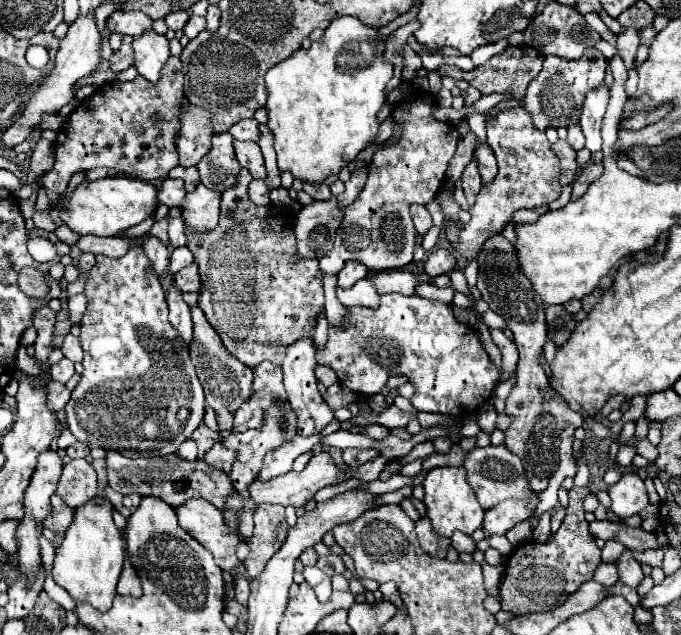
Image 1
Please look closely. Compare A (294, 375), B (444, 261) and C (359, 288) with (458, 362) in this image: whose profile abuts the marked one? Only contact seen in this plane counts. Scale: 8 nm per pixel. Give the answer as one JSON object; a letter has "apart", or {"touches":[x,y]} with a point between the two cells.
{"A":{"touches":[315,356]},"B":"apart","C":{"touches":[366,306]}}

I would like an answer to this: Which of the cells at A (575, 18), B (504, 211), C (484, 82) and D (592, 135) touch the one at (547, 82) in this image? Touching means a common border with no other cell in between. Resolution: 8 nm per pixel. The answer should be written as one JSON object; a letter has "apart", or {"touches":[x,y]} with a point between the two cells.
{"A":{"touches":[569,59]},"B":{"touches":[531,120]},"C":{"touches":[534,78]},"D":{"touches":[585,99]}}

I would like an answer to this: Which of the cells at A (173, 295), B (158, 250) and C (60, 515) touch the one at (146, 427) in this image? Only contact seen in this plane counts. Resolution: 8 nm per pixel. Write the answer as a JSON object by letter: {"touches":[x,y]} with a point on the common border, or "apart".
{"A":{"touches":[169,319]},"B":{"touches":[149,260]},"C":"apart"}

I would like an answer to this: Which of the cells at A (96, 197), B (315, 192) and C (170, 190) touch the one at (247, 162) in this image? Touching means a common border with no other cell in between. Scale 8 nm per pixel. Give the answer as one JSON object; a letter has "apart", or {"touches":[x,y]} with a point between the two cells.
{"A":"apart","B":"apart","C":"apart"}

